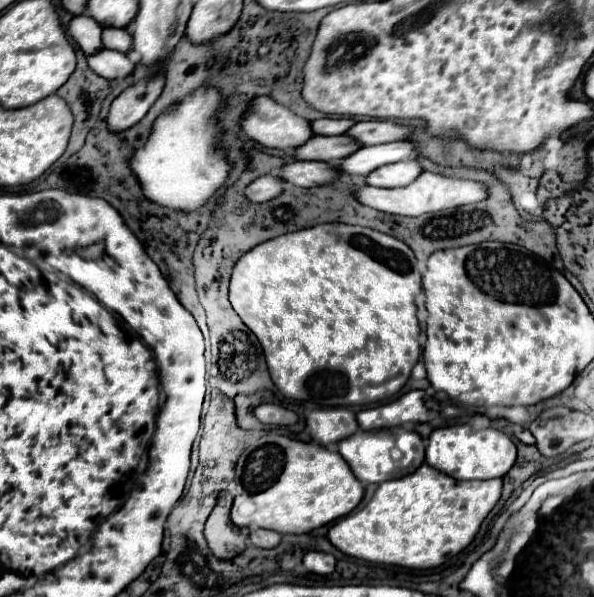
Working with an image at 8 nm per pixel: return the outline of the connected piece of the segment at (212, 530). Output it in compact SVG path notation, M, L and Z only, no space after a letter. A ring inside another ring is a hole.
M220 493L218 503L212 509L204 529L208 547L218 559L232 559L240 555L248 543L250 531L246 527L240 529L230 521L230 507L232 507L232 495Z

